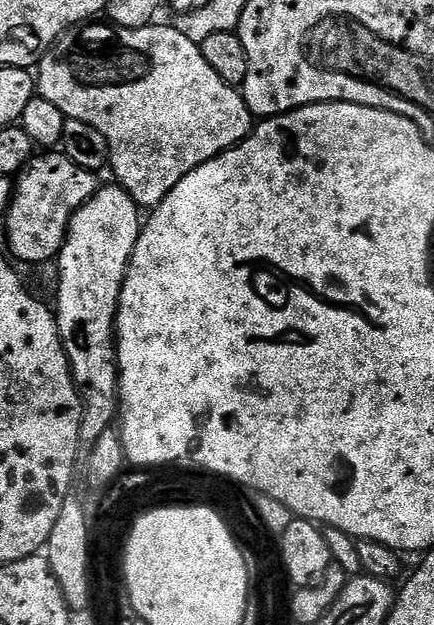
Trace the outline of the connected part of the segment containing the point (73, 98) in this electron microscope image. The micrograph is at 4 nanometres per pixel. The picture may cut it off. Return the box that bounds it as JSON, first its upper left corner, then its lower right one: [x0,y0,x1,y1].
[37,26,250,208]

